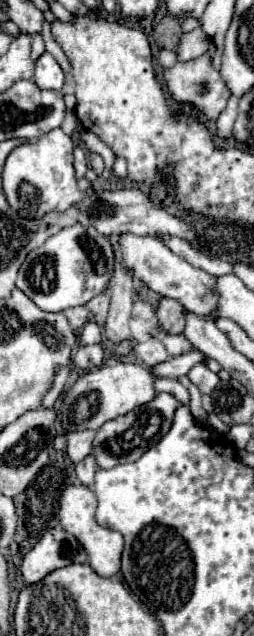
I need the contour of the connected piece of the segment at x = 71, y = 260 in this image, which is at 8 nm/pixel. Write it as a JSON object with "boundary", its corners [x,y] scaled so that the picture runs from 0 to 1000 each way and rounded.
{"boundary":[[[299,351],[189,373],[150,392],[118,395],[71,426],[63,451],[87,454],[165,489],[228,492],[268,483],[339,480],[394,464],[449,429],[449,392],[433,373],[394,369],[370,357]]]}

